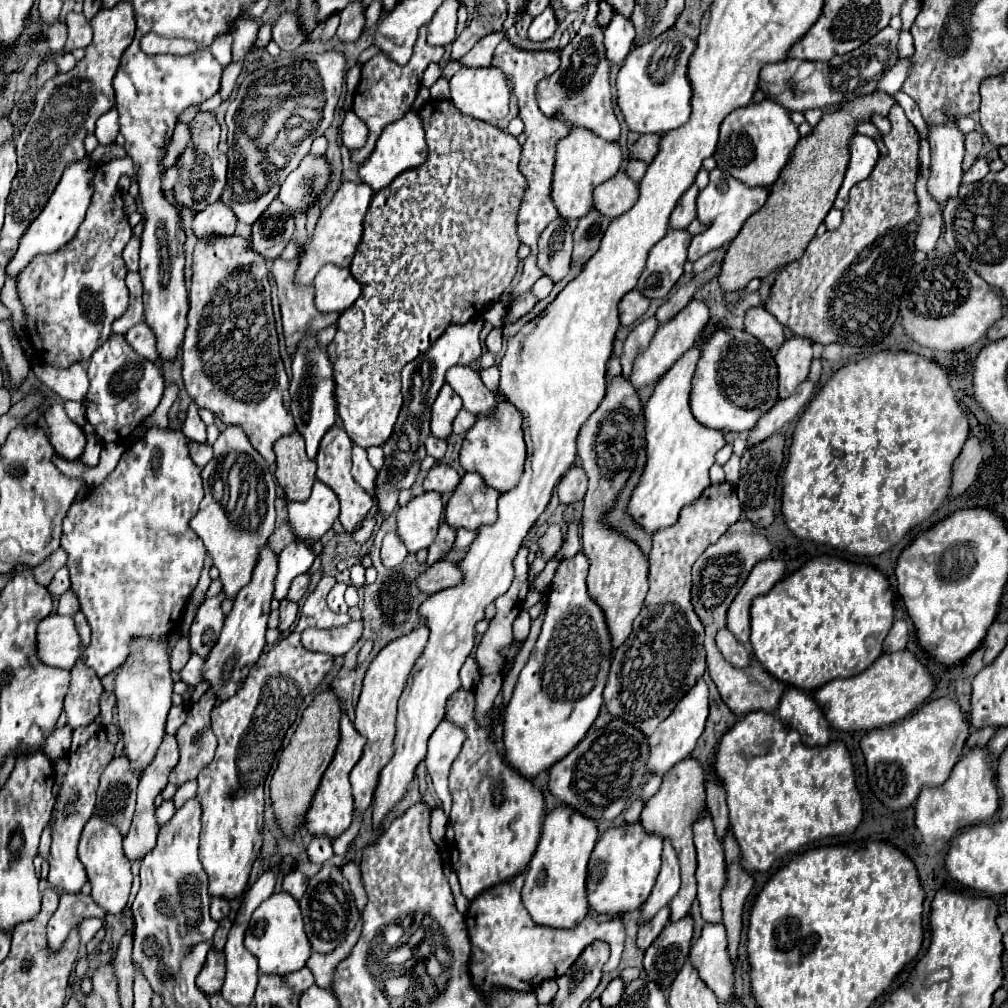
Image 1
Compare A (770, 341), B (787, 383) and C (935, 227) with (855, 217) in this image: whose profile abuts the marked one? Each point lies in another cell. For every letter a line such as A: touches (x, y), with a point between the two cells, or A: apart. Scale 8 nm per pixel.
A: touches (773, 315)
B: touches (804, 338)
C: touches (918, 209)

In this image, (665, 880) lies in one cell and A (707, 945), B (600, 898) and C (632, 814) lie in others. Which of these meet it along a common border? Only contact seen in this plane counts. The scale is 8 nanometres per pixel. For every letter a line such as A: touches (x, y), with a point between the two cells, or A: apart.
A: apart
B: touches (657, 875)
C: apart

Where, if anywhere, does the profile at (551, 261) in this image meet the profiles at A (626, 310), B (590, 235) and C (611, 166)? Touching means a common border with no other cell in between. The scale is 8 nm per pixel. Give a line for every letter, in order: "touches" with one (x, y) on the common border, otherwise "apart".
A: apart
B: touches (572, 248)
C: touches (563, 218)

